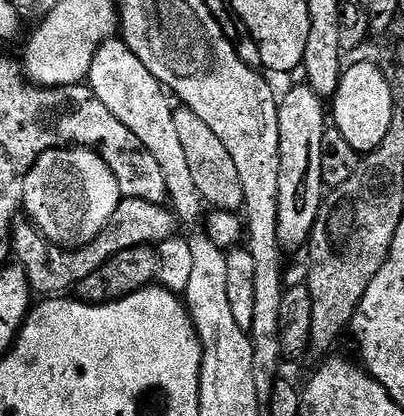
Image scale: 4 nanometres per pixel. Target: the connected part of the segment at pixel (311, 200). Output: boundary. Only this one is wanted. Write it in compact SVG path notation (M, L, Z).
M300 83L278 101L278 239L280 248L303 250L308 243L320 204L326 196L322 179L322 139L326 128L326 101L306 83Z

